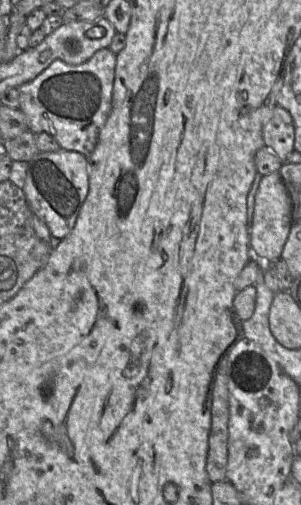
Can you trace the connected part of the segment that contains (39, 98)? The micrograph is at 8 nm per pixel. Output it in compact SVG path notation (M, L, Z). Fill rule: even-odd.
M109 48L97 51L88 61L80 65L69 65L62 60L55 60L33 80L17 87L20 94L20 107L27 117L28 130L35 135L46 132L67 151L76 151L87 158L96 147L112 107L112 92L115 79L117 55Z

